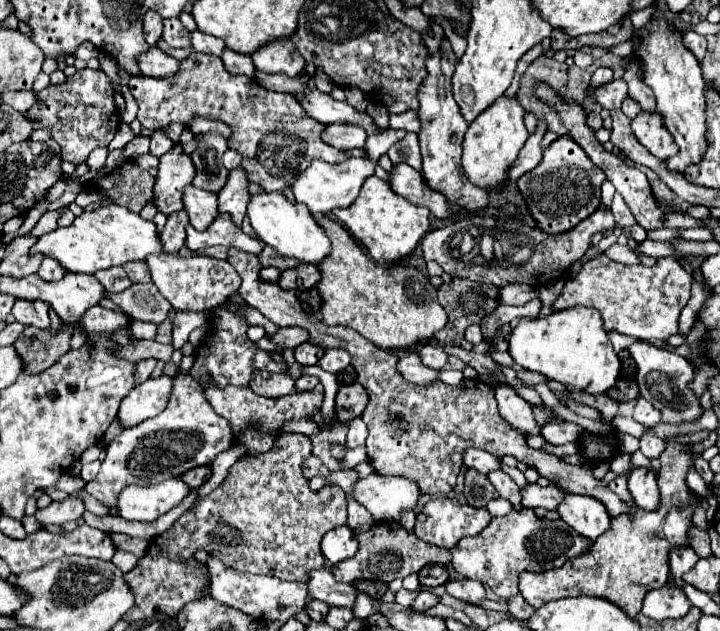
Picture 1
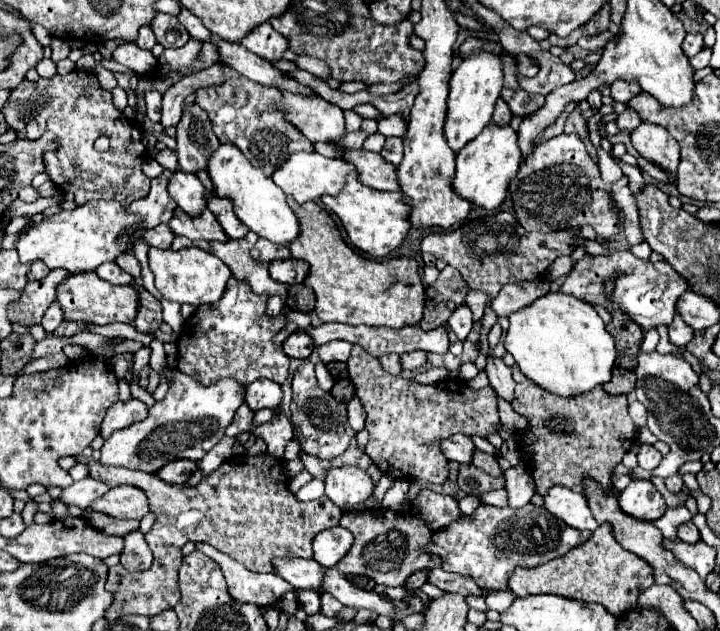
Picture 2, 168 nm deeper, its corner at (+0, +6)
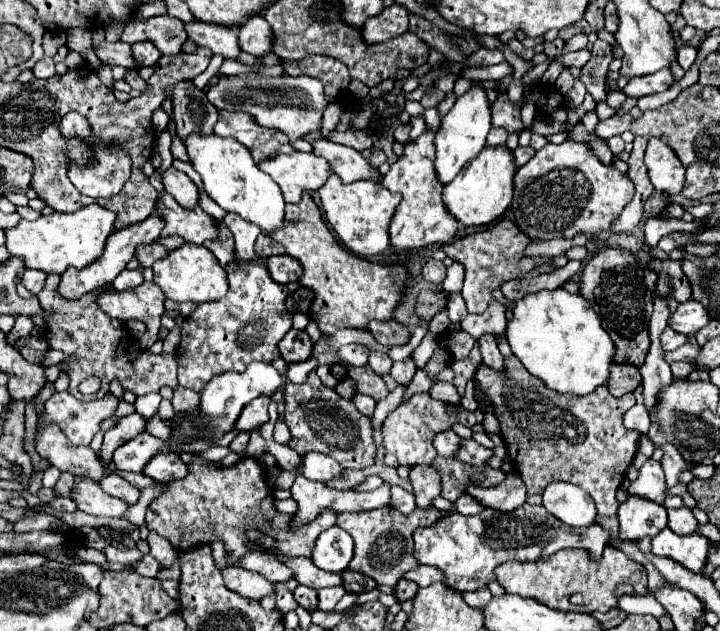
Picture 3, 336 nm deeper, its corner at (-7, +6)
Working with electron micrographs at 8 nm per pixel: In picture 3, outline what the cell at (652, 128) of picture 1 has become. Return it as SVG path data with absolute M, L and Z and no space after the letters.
M657 138L649 140L645 152L645 166L649 170L649 180L657 192L673 196L683 190L685 168L665 142Z

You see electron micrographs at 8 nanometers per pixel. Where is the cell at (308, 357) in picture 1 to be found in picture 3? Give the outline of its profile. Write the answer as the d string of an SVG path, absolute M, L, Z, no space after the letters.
M289 330L285 336L283 336L283 340L281 340L281 344L279 344L279 352L281 352L281 358L285 360L285 362L301 362L301 360L305 360L307 356L311 356L311 352L313 352L313 342L309 340L309 336L307 336L307 332L305 330Z

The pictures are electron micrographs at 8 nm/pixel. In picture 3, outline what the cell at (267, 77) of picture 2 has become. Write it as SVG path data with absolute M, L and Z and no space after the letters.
M193 20L185 24L185 32L187 32L187 38L193 40L197 46L205 46L215 54L223 54L225 58L235 60L241 52L237 42L237 30Z

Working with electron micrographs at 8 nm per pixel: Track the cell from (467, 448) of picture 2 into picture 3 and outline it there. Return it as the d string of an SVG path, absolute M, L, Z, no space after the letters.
M445 430L445 432L439 432L437 436L433 436L433 446L435 446L435 450L437 450L439 456L453 458L453 454L459 448L459 440L461 438L453 430Z

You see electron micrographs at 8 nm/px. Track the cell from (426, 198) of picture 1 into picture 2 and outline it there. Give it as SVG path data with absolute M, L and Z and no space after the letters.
M346 150L344 158L356 164L360 180L376 190L400 190L398 188L398 172L392 162L386 162L380 154L366 150Z

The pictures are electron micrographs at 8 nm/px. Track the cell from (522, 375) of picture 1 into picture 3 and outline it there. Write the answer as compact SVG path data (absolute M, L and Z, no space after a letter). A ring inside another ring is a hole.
M515 356L505 358L503 372L493 372L493 368L481 364L475 372L475 388L493 406L493 414L501 424L499 436L507 446L527 494L541 494L547 484L565 480L583 488L593 498L597 514L617 514L619 504L615 494L625 478L627 466L633 462L639 440L639 432L623 426L623 414L635 404L633 394L615 398L607 386L587 396L559 394L531 376ZM577 418L585 430L579 430Z

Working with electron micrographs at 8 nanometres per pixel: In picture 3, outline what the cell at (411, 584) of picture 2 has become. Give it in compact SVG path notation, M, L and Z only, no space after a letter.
M401 578L397 584L395 584L395 598L399 600L399 602L405 602L405 600L411 600L413 596L415 596L415 592L417 592L417 584L415 582L411 582L411 580L405 580L405 578Z

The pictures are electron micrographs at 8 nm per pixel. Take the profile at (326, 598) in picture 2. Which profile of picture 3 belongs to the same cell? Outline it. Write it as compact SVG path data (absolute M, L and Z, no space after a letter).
M343 586L321 588L321 590L317 592L317 598L319 598L319 610L325 610L325 612L333 610L333 608L335 608L335 604L343 598L343 594L345 594Z

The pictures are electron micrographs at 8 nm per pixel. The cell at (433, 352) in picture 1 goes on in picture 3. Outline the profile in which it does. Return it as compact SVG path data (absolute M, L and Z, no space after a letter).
M407 358L407 360L403 360L403 362L395 362L389 374L391 374L391 378L393 378L397 384L407 384L407 382L413 378L413 374L415 374L415 364L413 364L411 358Z

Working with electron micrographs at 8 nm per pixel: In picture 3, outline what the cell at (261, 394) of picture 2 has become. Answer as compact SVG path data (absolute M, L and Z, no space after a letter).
M259 396L259 398L251 400L243 408L243 412L237 418L237 424L233 426L233 430L237 430L237 432L253 432L253 430L259 430L259 426L263 426L269 420L269 414L267 414L269 402L271 402L271 398L267 398L267 396Z

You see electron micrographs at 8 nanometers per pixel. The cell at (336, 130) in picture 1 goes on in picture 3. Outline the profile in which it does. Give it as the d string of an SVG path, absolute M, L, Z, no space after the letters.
M235 74L219 76L217 82L207 90L209 102L217 110L239 110L249 112L257 124L263 128L273 128L285 132L289 140L299 140L311 130L321 128L321 114L327 108L323 86L311 76L259 76L259 74Z

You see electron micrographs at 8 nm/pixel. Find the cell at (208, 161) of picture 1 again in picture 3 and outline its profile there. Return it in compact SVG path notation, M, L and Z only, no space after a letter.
M181 80L175 84L171 100L179 138L187 138L191 132L213 132L217 108L207 100L205 92L193 84L193 80Z

